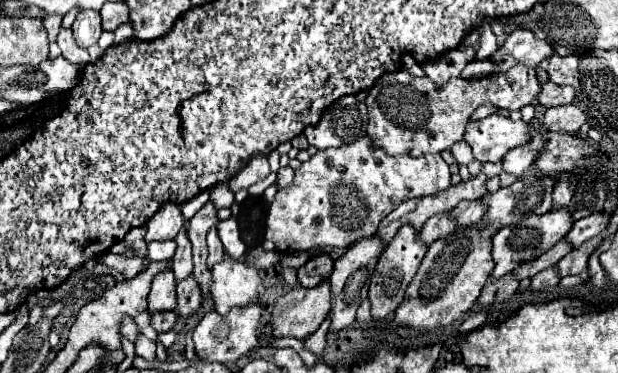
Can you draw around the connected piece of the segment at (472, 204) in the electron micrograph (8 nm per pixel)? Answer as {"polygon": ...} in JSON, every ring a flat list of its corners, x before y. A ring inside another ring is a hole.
{"polygon":[[463,200,453,210,459,226,473,226,485,214,485,204,481,200]]}

